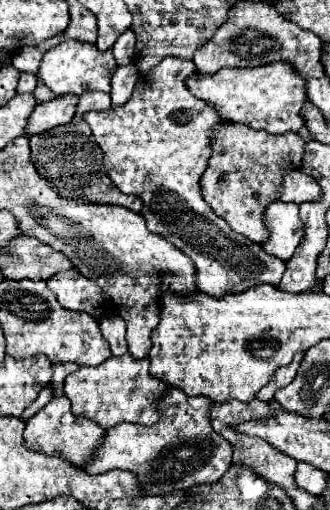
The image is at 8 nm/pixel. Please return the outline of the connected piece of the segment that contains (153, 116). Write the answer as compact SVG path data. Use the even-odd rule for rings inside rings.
M165 58L159 66L155 66L155 68L151 68L149 72L145 72L145 74L139 76L139 82L137 82L137 86L135 86L131 98L129 98L123 106L111 106L109 110L101 110L101 112L99 112L99 110L85 112L85 114L83 114L83 120L91 126L91 132L93 132L93 136L95 136L95 142L97 142L99 148L103 150L103 166L105 166L105 172L107 172L107 176L111 178L111 182L113 182L123 194L133 194L133 196L141 198L141 202L143 202L141 216L143 216L145 222L147 222L147 228L149 228L153 234L159 234L159 236L167 238L171 244L175 244L181 252L185 252L185 254L193 260L195 270L197 270L197 282L195 282L195 284L197 284L197 288L199 288L201 292L219 298L219 296L223 296L223 294L227 294L227 292L243 292L243 290L249 288L249 286L259 286L259 284L277 286L277 284L281 282L283 272L285 272L285 262L283 262L283 260L277 260L277 258L273 258L273 256L269 256L267 252L263 252L263 248L259 248L259 244L247 240L243 234L237 234L223 218L219 218L219 216L213 212L213 208L211 208L211 206L203 200L203 196L201 196L199 178L201 178L201 174L203 174L205 168L207 168L207 160L209 160L207 156L211 156L211 146L209 146L209 144L211 144L211 130L213 130L219 122L223 122L223 120L217 116L217 110L215 110L213 106L209 106L209 104L205 104L203 100L195 98L195 96L187 90L185 80L187 80L195 70L197 70L197 68L195 68L195 64L193 64L191 60Z

